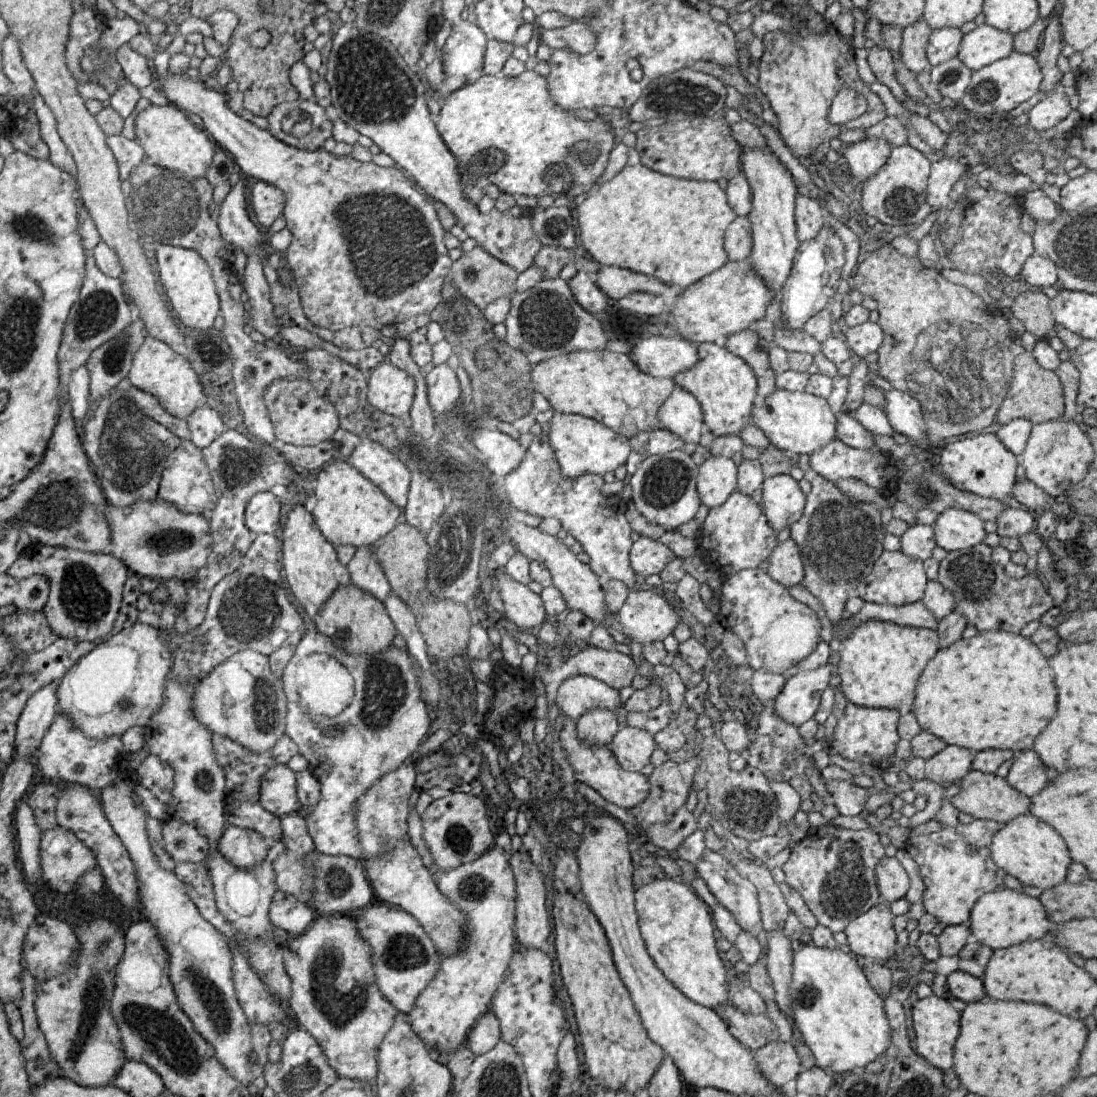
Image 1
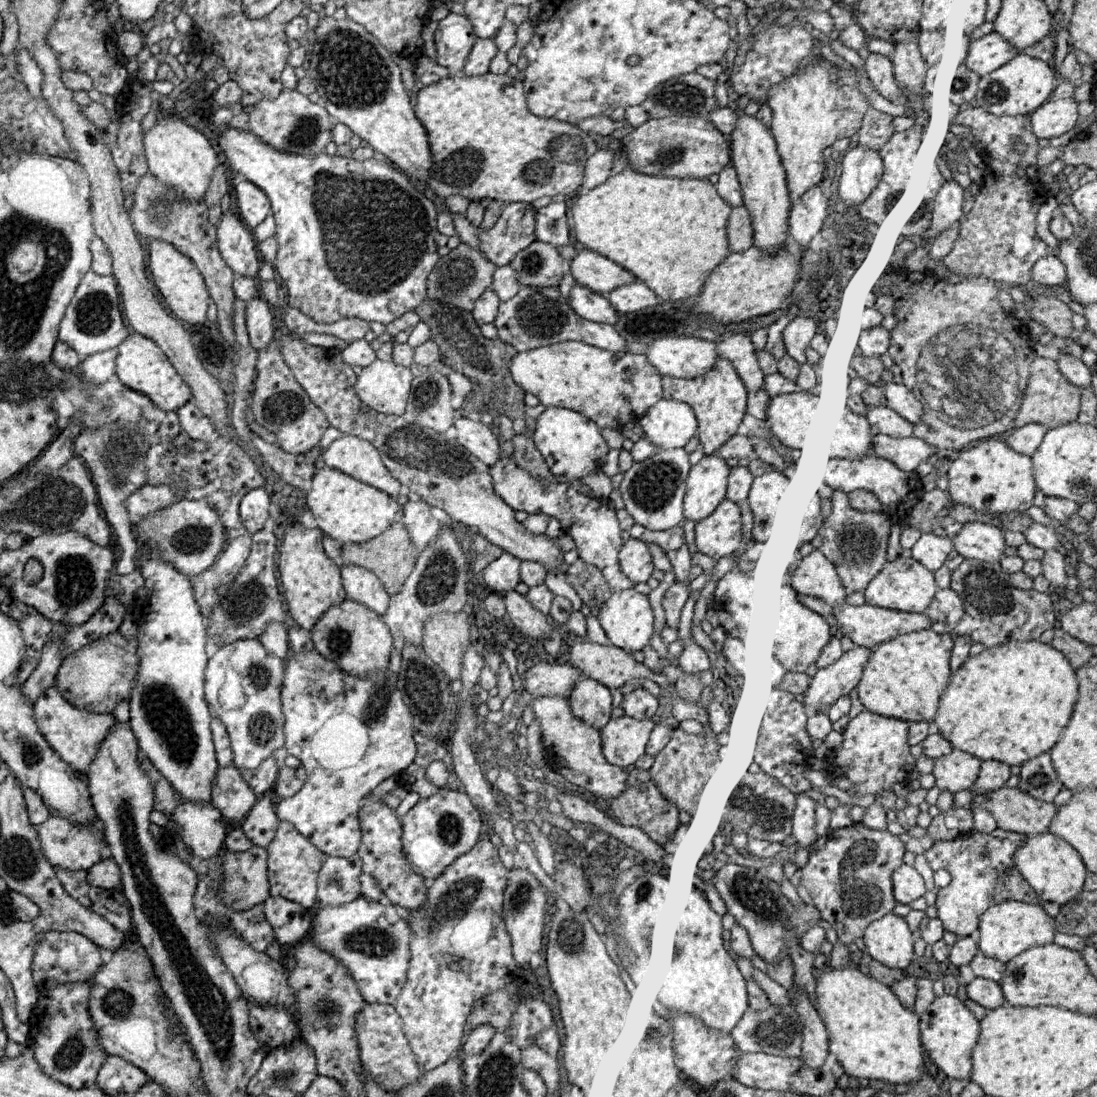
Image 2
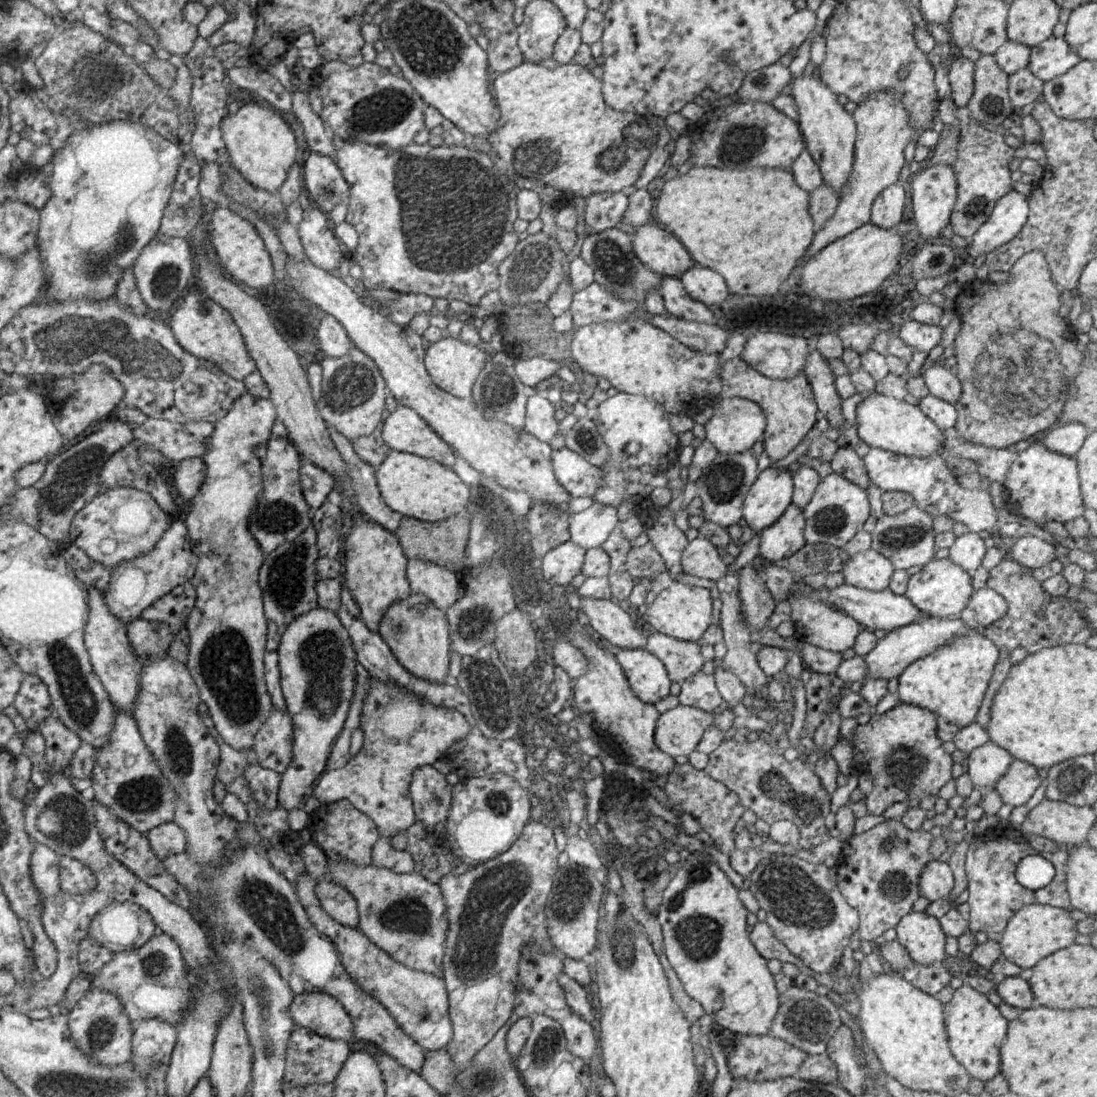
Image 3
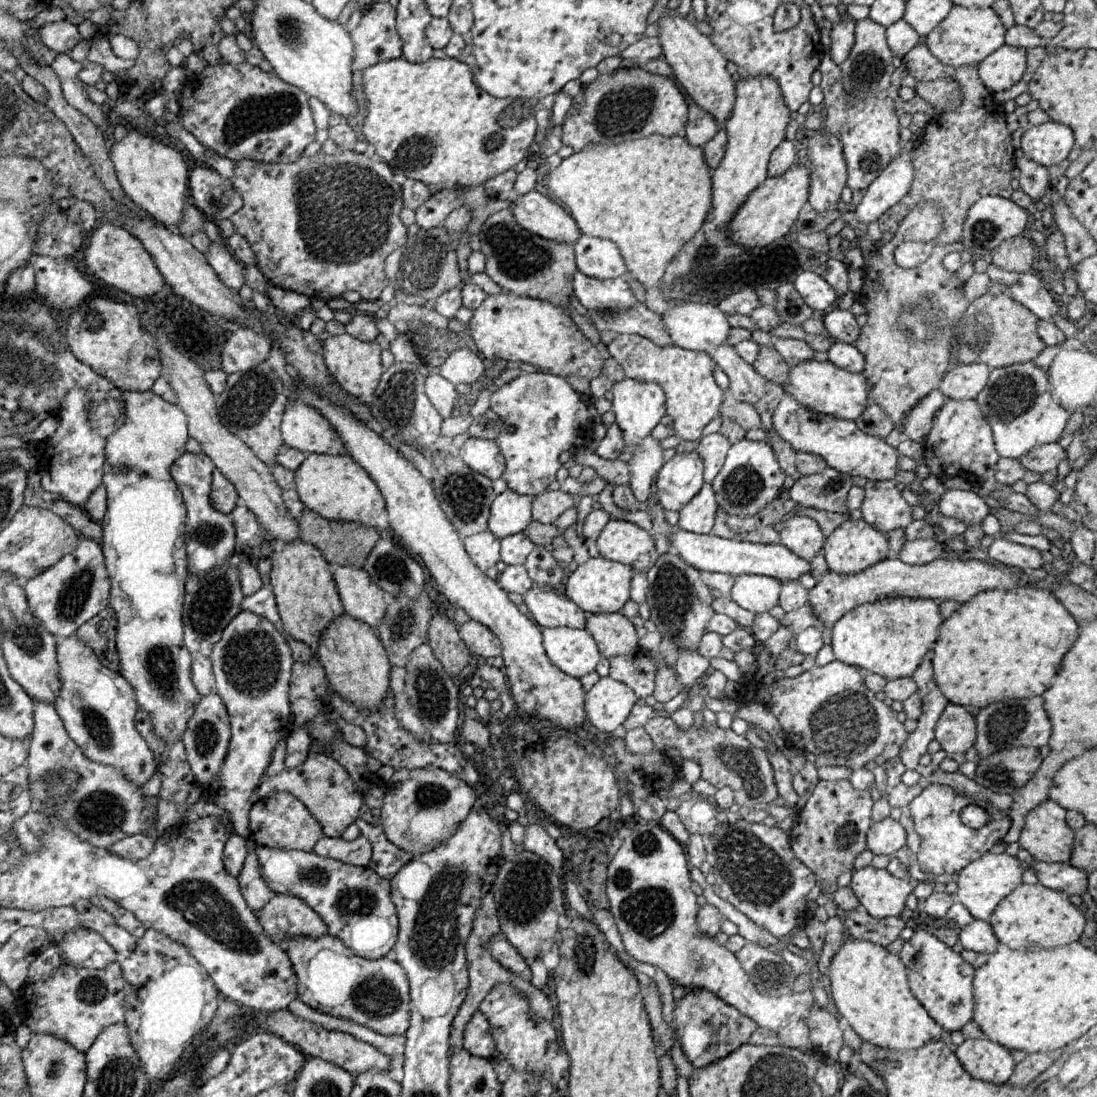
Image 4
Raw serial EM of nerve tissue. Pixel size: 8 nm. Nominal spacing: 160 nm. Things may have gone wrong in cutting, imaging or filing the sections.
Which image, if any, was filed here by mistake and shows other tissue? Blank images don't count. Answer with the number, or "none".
none

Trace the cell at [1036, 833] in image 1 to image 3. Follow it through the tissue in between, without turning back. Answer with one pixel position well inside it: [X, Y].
[1091, 878]

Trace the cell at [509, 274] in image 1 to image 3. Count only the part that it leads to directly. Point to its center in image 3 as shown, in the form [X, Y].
[531, 276]

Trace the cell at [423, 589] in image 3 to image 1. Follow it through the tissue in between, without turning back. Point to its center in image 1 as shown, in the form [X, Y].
[368, 574]

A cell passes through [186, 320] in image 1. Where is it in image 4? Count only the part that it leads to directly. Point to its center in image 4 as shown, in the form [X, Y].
[116, 255]

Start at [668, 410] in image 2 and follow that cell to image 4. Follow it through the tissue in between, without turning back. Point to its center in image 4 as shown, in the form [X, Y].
[638, 406]

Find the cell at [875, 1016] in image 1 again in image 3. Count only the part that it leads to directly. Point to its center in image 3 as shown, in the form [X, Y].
[907, 1029]

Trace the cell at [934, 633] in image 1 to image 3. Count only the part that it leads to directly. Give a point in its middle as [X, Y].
[951, 682]

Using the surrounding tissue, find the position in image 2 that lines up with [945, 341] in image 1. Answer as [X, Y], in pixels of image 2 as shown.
[956, 345]

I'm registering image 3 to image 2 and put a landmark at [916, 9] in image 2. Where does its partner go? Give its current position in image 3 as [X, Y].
[1000, 10]

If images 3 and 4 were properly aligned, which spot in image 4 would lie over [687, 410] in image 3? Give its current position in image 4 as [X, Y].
[593, 384]

